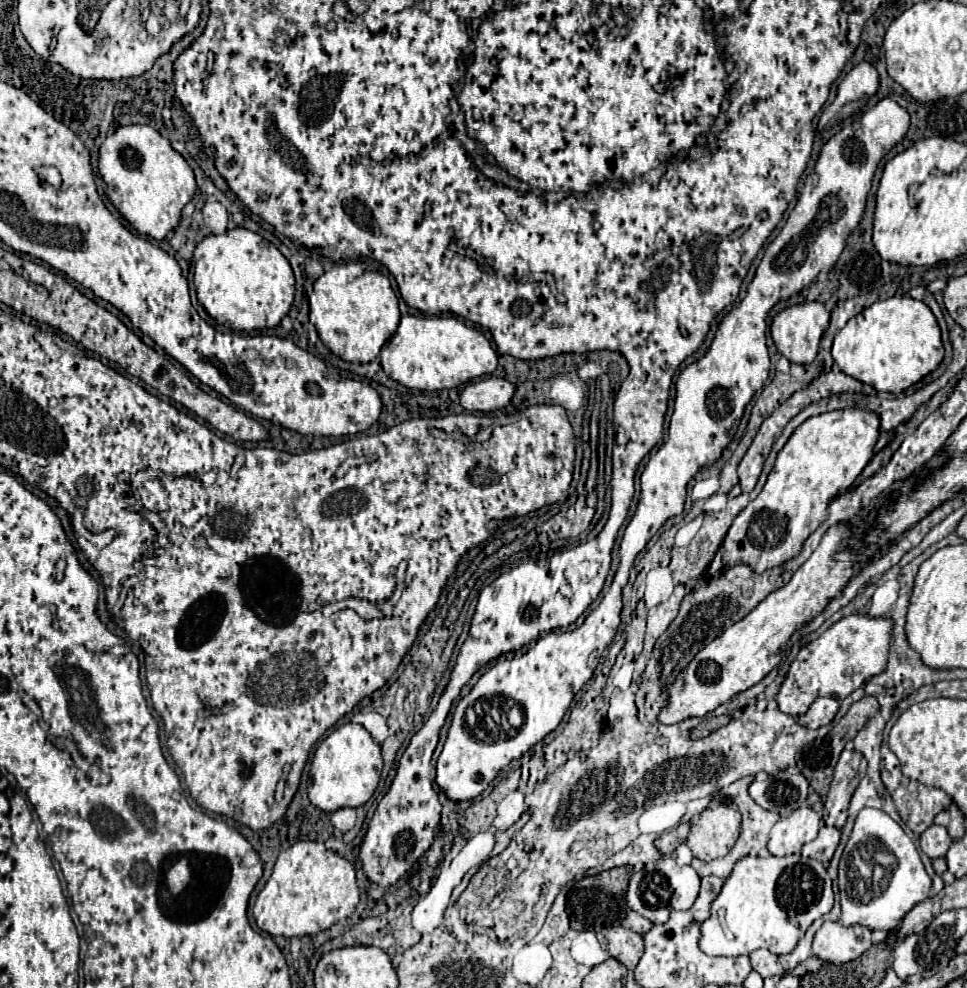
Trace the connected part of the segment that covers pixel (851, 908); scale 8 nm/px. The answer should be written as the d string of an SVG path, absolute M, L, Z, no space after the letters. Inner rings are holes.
M863 808L855 820L851 838L843 850L841 862L839 862L839 894L841 894L841 924L843 926L865 926L869 930L895 930L905 914L919 902L929 898L931 890L931 878L923 868L923 862L919 858L919 852L913 844L913 840L905 834L905 830L885 812L879 808ZM877 838L889 852L897 858L897 868L883 892L877 896L871 894L867 888L867 880L871 880L871 864L869 864L869 852L867 844L869 840Z

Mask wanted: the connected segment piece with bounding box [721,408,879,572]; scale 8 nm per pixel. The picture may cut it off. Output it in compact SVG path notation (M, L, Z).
M863 408L833 410L833 412L825 412L821 416L813 416L805 420L793 432L793 436L783 446L783 450L777 454L775 466L761 494L739 512L739 516L733 520L731 528L727 530L721 544L723 568L731 568L735 564L747 564L755 572L763 572L795 558L801 552L803 542L809 538L809 534L813 534L817 526L827 520L827 504L839 492L847 490L855 482L855 478L861 474L861 470L867 466L867 462L873 456L873 446L877 440L879 440L877 414Z

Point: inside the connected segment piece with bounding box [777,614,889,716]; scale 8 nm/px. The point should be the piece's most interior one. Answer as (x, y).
(844, 656)

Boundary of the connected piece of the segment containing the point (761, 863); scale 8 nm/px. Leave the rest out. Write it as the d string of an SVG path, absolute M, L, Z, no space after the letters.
M799 854L777 858L741 858L731 876L727 878L721 894L711 904L711 916L701 926L701 940L699 946L709 956L741 956L751 954L757 948L767 948L769 952L781 956L789 954L801 936L805 936L805 930L813 920L821 918L833 908L833 890L831 890L831 878L825 870L825 866L817 860L805 860Z

